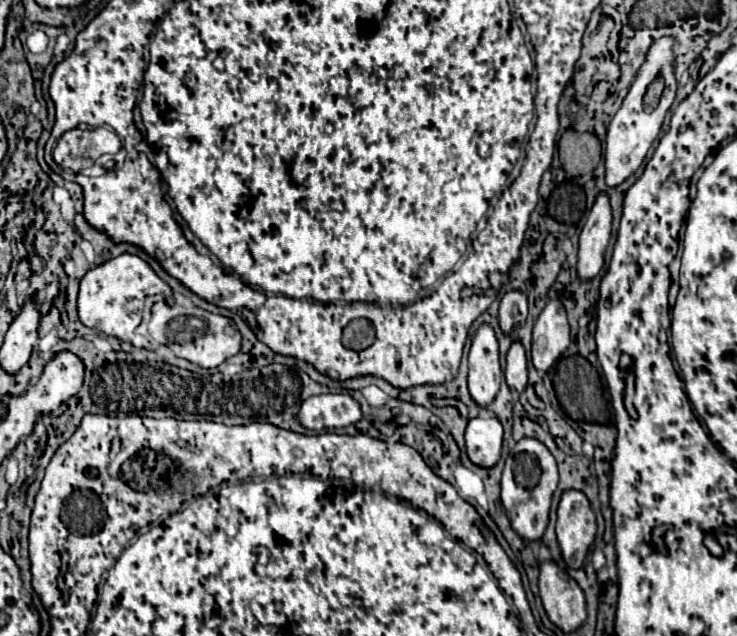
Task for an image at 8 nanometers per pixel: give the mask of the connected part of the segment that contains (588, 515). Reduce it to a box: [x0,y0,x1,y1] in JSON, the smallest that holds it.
[557,490,595,568]

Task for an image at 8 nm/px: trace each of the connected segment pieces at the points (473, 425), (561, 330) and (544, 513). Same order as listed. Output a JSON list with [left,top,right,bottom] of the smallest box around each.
[[465,418,503,468],[533,300,569,372],[501,438,559,542]]

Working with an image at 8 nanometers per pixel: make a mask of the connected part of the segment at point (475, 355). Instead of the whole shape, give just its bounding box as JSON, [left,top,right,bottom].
[469,324,501,406]

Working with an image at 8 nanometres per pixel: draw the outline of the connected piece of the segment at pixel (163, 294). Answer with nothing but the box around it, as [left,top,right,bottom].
[79,254,241,368]

